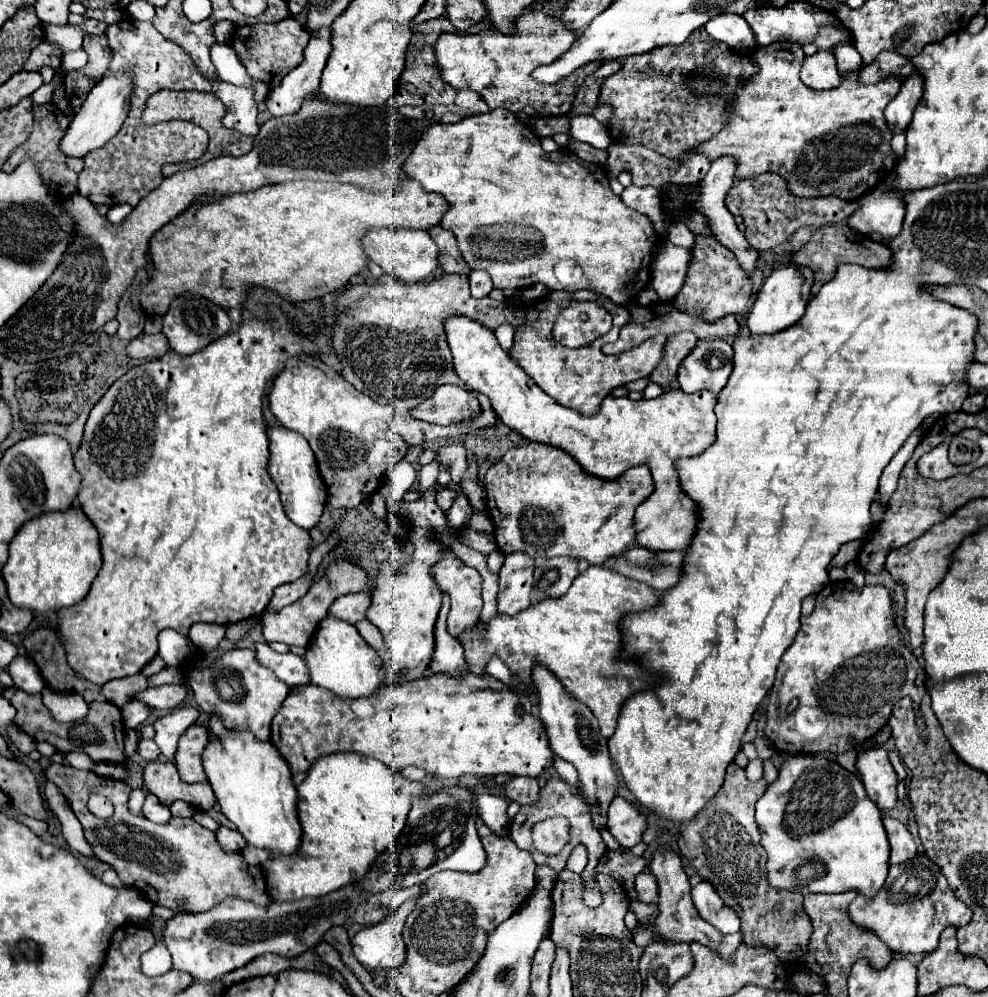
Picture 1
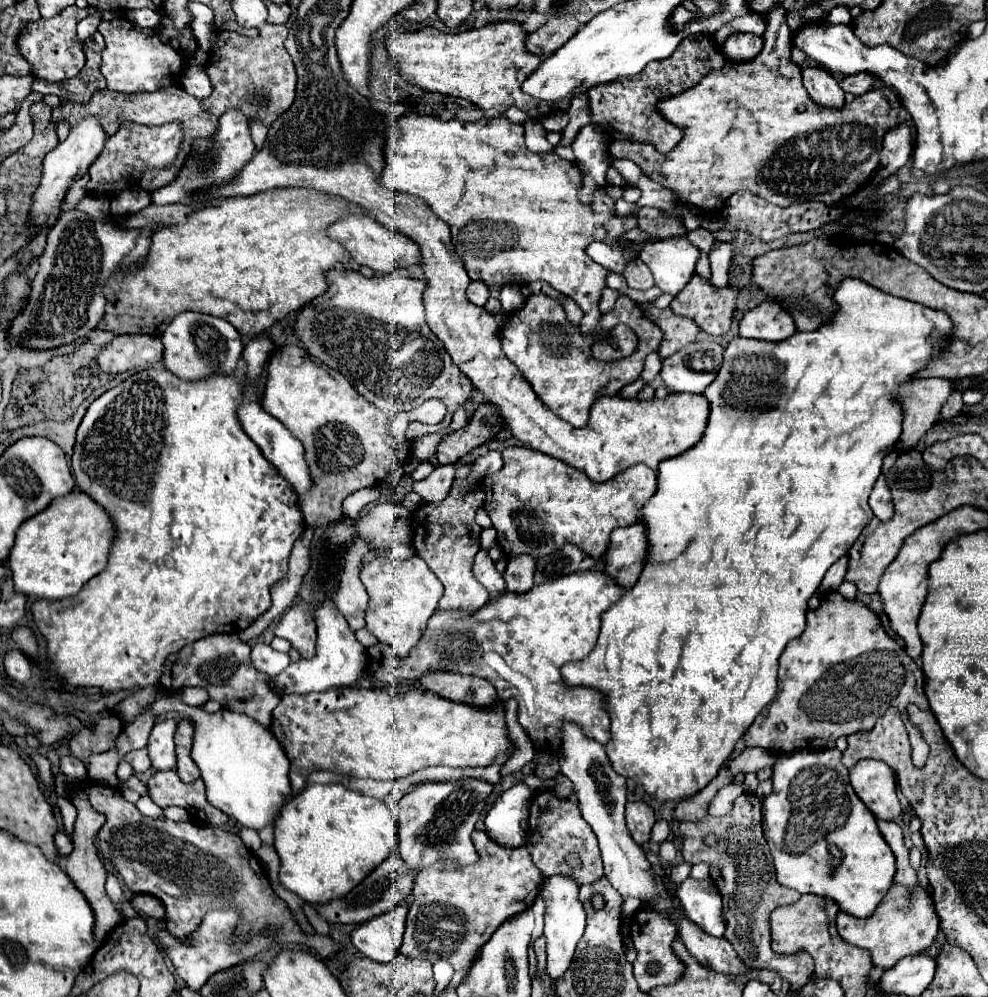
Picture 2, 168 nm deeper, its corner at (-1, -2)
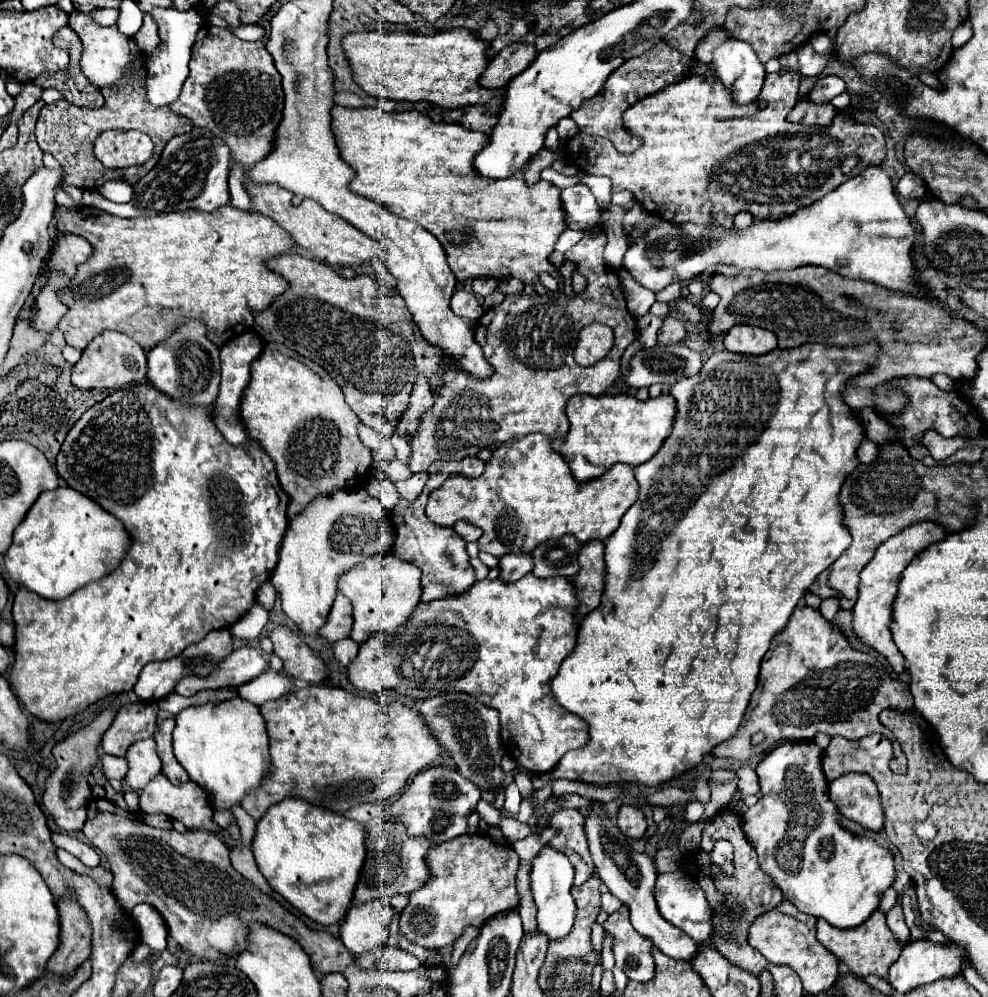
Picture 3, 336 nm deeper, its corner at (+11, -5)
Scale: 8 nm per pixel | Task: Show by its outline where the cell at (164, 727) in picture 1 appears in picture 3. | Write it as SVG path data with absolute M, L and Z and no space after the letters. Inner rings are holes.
M146 738L146 740L138 740L128 748L128 764L130 770L124 778L124 782L140 792L156 774L160 774L160 758L156 754L156 742L154 738Z

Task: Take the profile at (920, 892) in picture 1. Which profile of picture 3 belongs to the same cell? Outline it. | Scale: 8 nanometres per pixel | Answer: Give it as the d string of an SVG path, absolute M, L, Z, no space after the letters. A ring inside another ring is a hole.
M874 910L866 922L862 922L856 928L846 928L846 930L838 930L820 918L818 920L818 940L860 978L868 976L868 974L876 974L876 976L884 978L890 964L894 960L898 960L898 956L904 948L904 944L898 944L898 938L890 932L890 928L886 924L886 914L882 910Z

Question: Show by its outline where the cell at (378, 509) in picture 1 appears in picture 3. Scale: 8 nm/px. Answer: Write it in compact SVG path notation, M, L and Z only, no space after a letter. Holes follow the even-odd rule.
M338 594L334 604L332 604L332 610L328 614L328 620L326 624L322 626L322 638L326 638L328 642L336 642L336 640L342 640L342 638L348 638L350 636L350 630L352 630L352 604L346 596Z

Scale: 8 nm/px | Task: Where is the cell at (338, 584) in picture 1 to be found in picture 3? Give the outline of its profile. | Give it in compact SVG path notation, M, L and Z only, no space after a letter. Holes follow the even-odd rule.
M276 626L270 632L270 640L274 644L274 654L282 658L284 672L290 676L306 682L320 682L328 676L320 656L316 656L308 644L288 626Z

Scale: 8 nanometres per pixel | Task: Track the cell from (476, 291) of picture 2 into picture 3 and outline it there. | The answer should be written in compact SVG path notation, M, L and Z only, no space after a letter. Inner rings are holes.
M458 290L452 296L452 304L450 304L452 312L470 320L478 320L484 314L484 308L480 306L478 298L474 292L466 292L466 290Z

